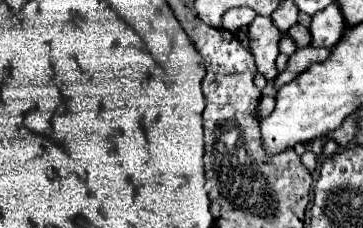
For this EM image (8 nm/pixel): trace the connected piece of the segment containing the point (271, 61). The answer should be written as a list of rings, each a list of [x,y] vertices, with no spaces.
[[[257,16],[247,30],[249,30],[249,50],[255,58],[257,72],[265,76],[265,80],[269,82],[277,76],[275,58],[279,54],[277,44],[279,44],[281,32],[273,26],[271,18],[265,18],[265,16]]]

